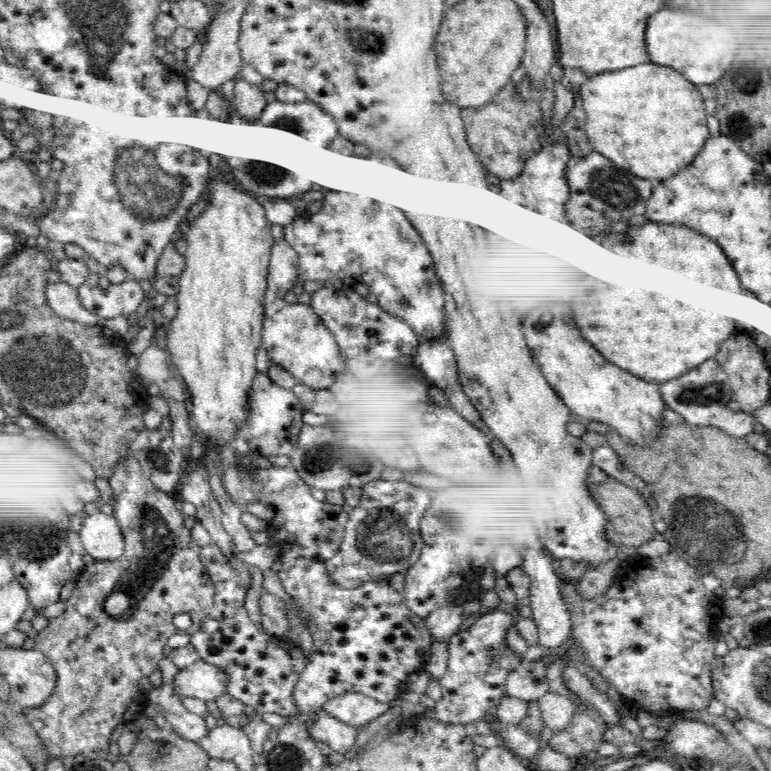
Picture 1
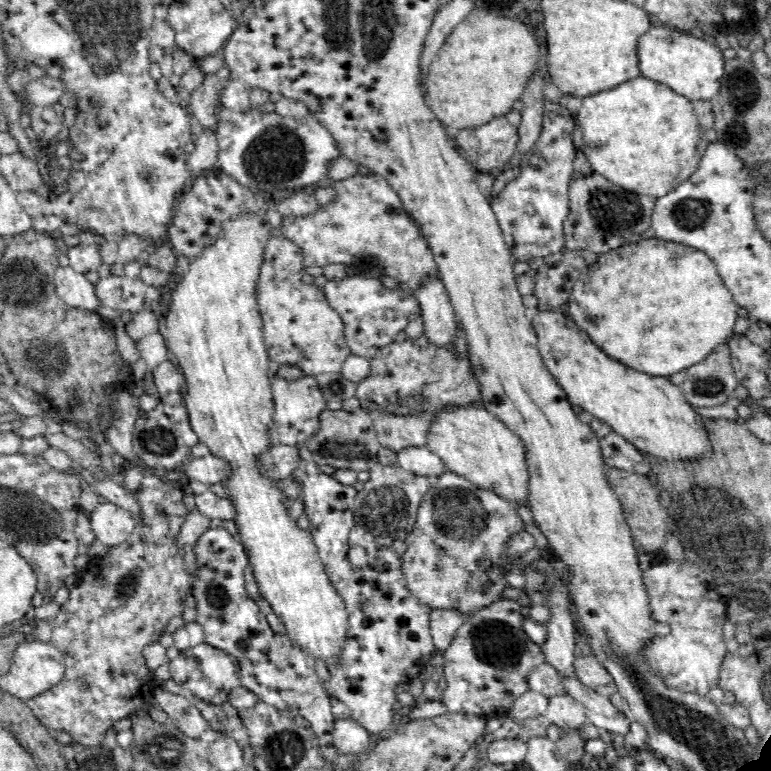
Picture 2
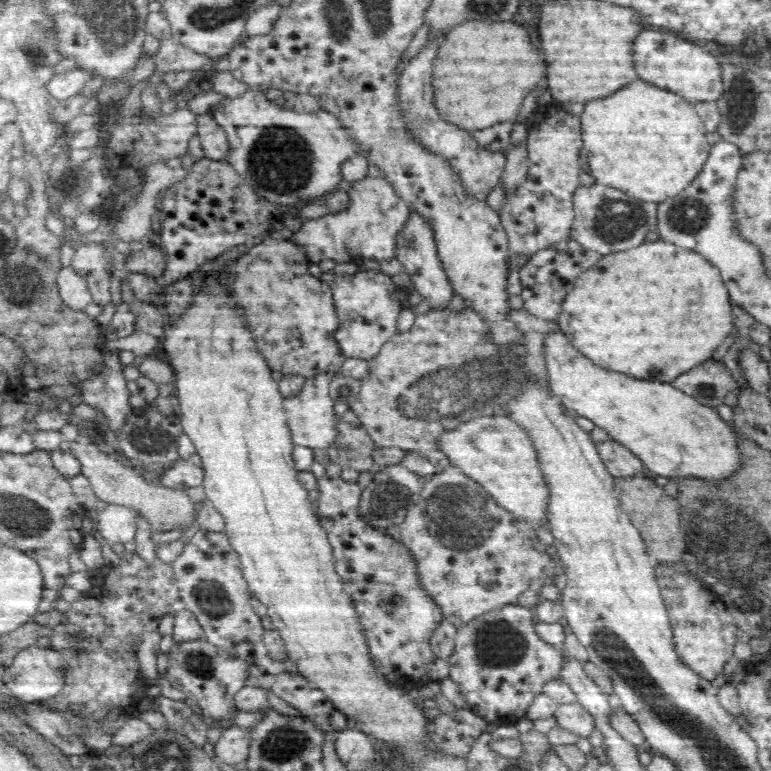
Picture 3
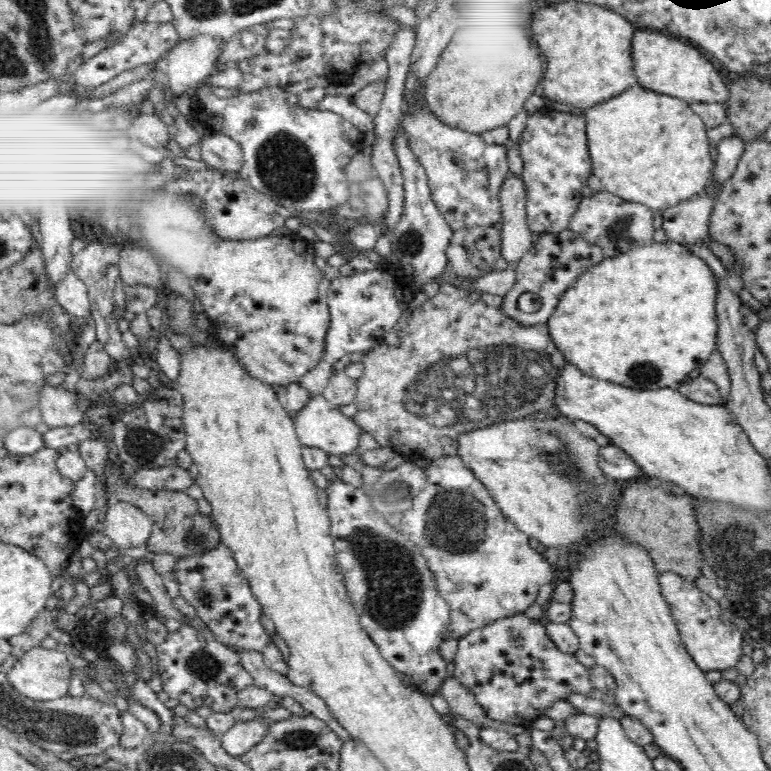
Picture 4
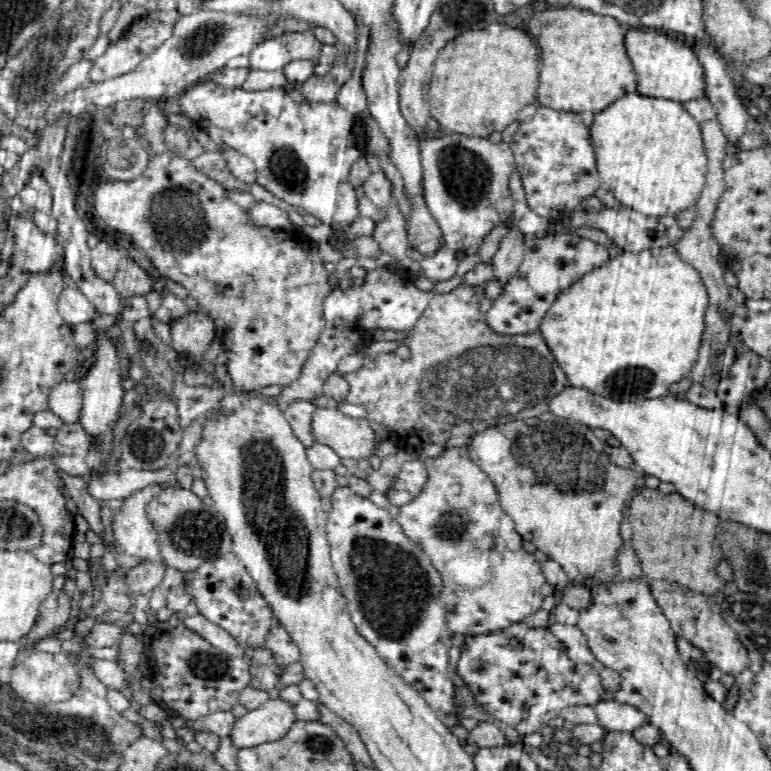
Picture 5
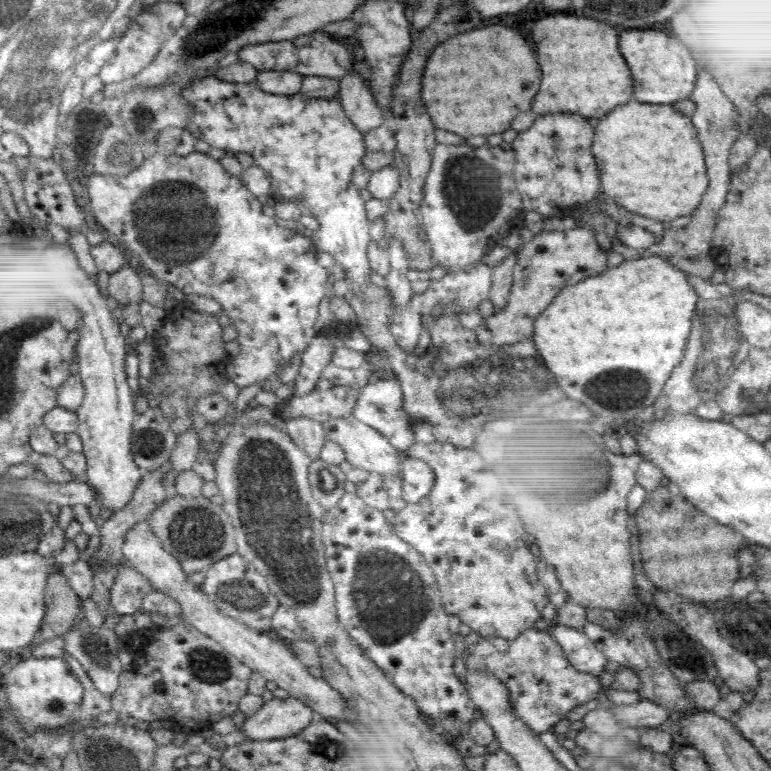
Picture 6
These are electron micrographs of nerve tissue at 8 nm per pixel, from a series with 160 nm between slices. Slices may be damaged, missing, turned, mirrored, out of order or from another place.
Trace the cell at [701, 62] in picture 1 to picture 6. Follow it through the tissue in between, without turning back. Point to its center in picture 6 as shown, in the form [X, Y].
[664, 71]

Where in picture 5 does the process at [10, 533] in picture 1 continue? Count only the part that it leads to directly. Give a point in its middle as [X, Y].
[36, 484]

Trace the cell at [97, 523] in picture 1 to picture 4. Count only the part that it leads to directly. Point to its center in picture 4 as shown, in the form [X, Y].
[125, 523]

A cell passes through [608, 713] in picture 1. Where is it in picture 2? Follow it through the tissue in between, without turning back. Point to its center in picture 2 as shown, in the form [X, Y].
[594, 676]

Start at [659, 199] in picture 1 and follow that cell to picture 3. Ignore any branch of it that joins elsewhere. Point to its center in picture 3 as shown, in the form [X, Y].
[701, 220]

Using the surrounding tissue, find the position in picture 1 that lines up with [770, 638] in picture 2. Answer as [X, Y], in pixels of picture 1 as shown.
[768, 644]

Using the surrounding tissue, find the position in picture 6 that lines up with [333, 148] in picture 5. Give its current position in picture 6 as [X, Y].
[333, 148]

